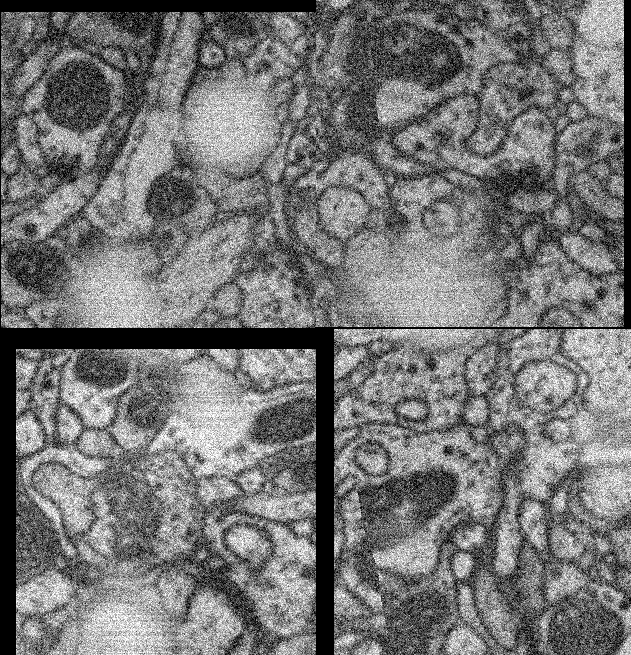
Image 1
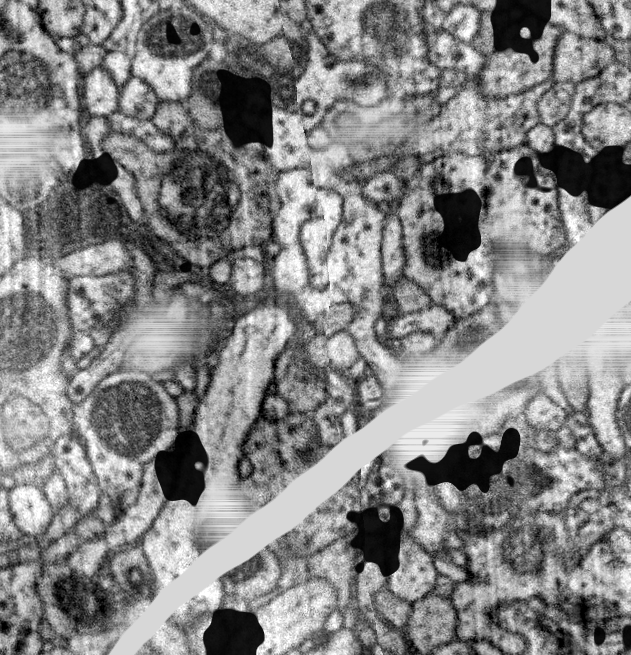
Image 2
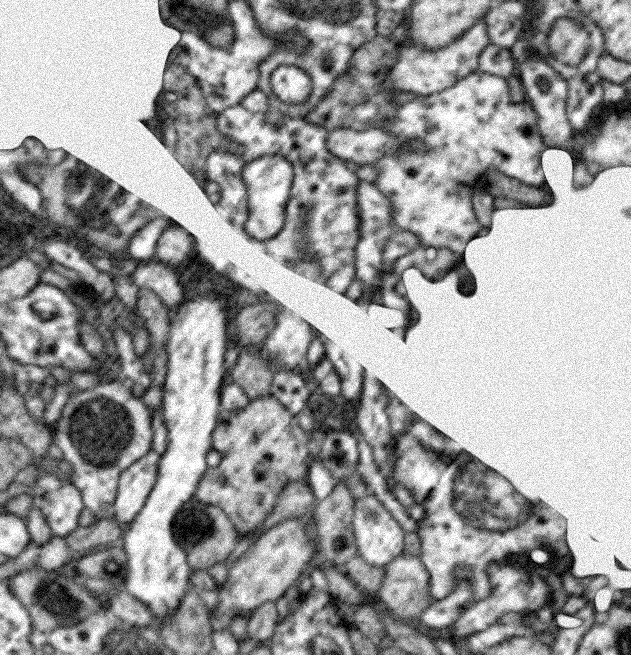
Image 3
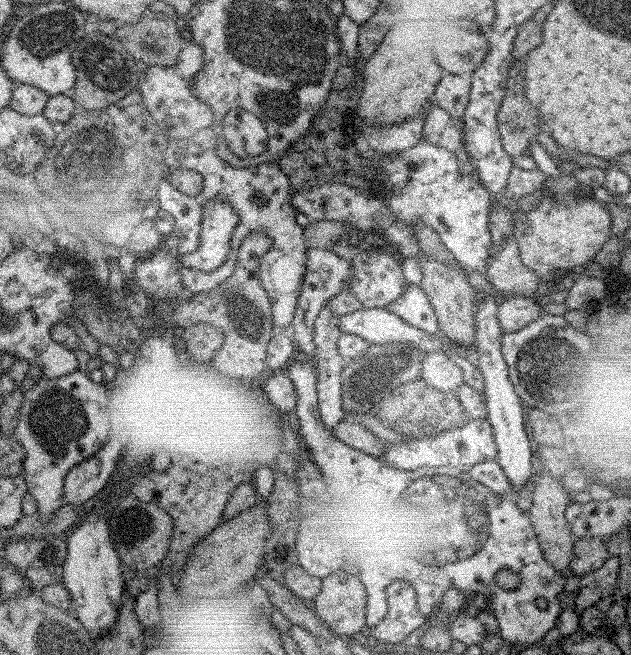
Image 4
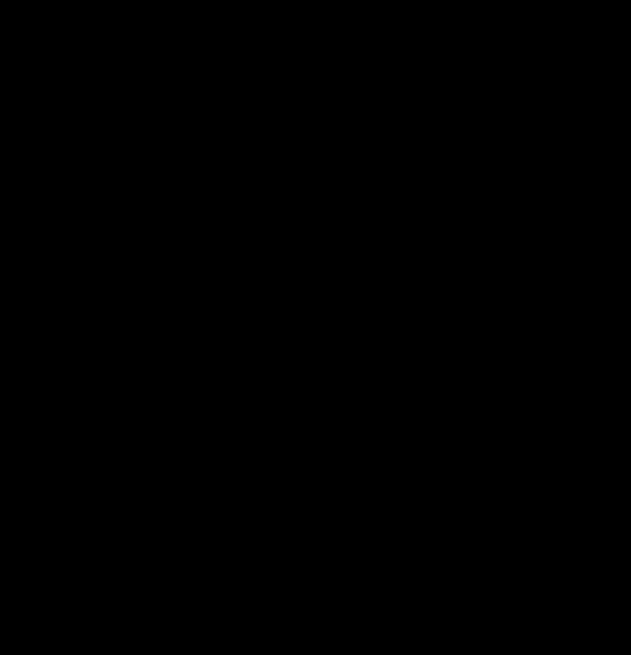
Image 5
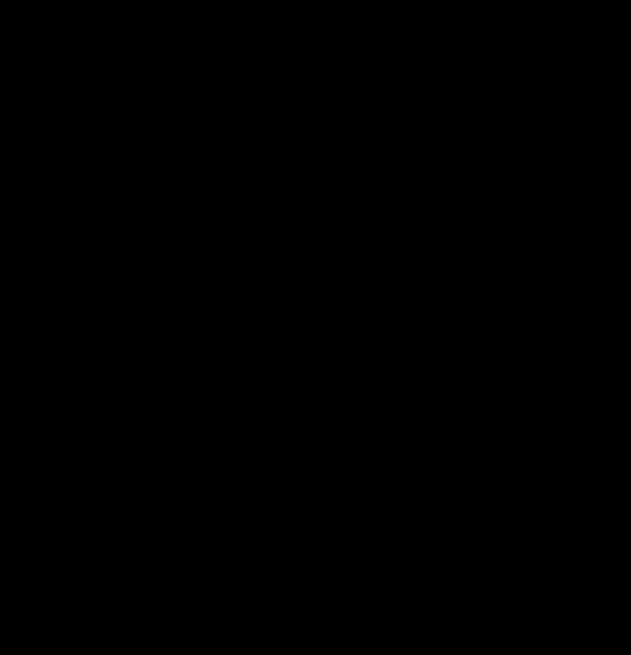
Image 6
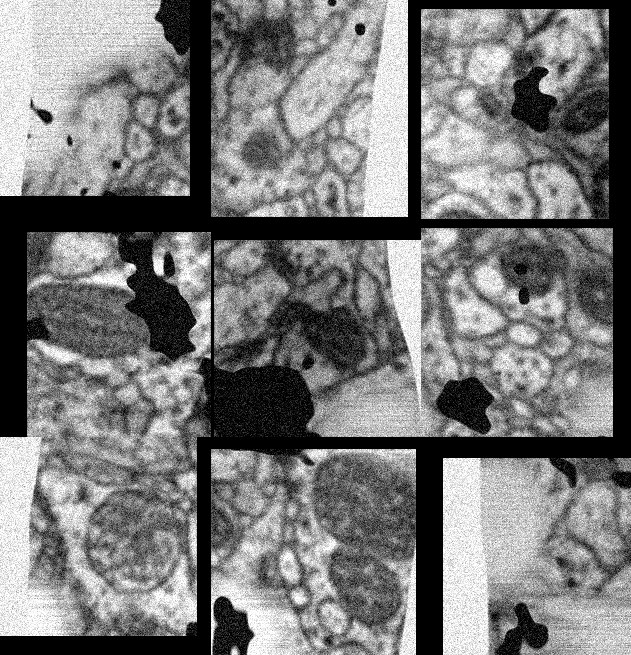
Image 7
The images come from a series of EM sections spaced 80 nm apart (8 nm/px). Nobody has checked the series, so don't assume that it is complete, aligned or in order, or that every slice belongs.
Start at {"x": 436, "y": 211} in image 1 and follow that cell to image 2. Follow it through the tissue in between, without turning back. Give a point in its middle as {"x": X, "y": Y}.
{"x": 528, "y": 560}

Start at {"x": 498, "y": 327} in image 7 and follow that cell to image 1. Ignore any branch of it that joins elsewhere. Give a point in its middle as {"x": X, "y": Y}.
{"x": 28, "y": 434}

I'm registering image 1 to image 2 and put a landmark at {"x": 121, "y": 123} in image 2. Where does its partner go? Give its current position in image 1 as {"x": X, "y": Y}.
{"x": 50, "y": 458}

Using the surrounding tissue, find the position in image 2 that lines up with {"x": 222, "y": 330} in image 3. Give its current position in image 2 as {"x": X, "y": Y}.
{"x": 276, "y": 356}

